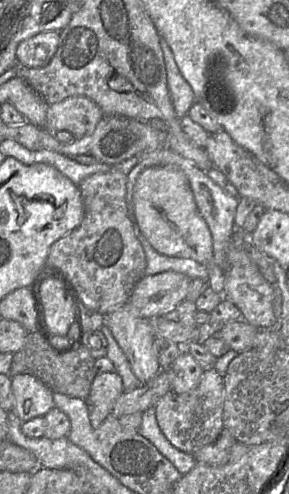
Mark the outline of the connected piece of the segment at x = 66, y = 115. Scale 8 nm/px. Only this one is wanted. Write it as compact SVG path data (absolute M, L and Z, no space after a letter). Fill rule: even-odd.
M71 96L49 105L43 128L52 134L67 130L78 139L92 134L104 115L102 109L88 97Z

